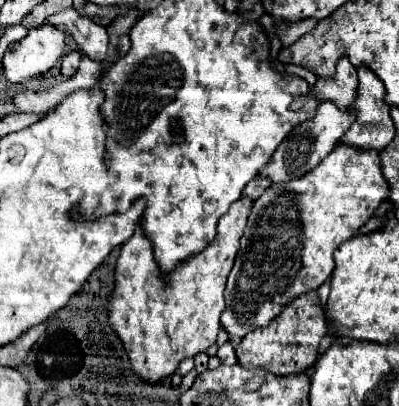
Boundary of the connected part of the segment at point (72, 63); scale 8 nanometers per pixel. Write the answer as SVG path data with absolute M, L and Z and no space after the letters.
M74 50L74 52L68 52L68 54L62 58L62 64L60 64L62 74L64 74L66 78L70 78L70 76L76 72L80 60L82 60L82 54L80 54L80 52L76 52L76 50Z

